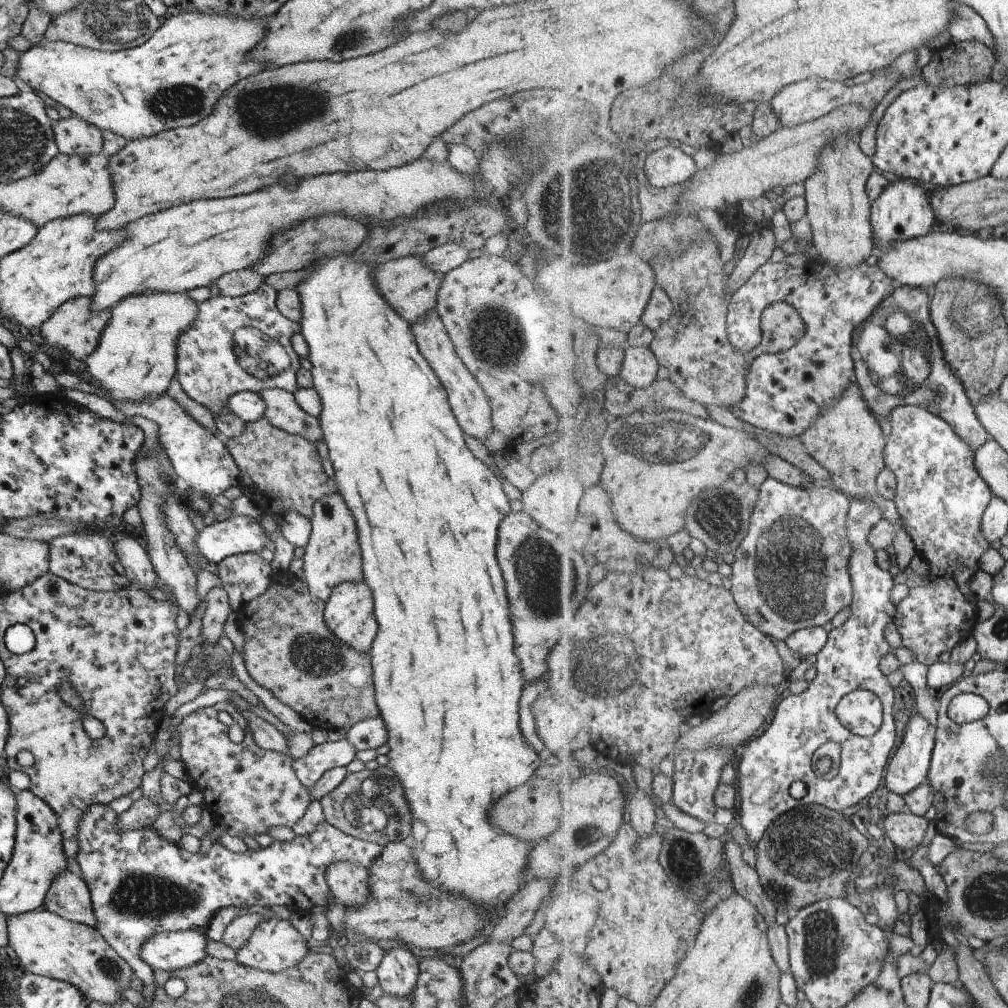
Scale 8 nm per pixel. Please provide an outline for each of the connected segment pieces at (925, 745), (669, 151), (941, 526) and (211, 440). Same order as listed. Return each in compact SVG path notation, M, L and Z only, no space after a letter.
M919 714L910 716L902 743L890 758L891 761L886 770L886 786L889 792L906 795L928 780L930 766L932 765L932 754L936 748L937 729L937 724L929 724Z
M671 145L653 151L645 159L645 175L655 187L665 188L688 181L693 178L697 170L691 155Z
M914 400L908 405L895 408L890 416L891 433L884 450L886 466L893 470L898 478L895 504L900 516L910 529L916 550L930 565L929 576L923 586L909 590L908 595L896 606L894 624L901 634L902 645L915 652L917 662L930 667L941 656L956 648L969 636L977 624L977 606L965 596L955 576L976 576L980 569L980 558L989 548L989 542L982 532L982 518L993 500L994 494L988 482L976 469L976 453L968 440L965 440L940 415L935 416L929 410L919 408Z
M167 393L156 397L145 397L138 401L111 401L113 408L125 417L137 415L155 422L158 428L158 442L172 464L180 484L193 492L212 498L227 490L229 486L239 487L239 472L226 445L208 429L199 425Z

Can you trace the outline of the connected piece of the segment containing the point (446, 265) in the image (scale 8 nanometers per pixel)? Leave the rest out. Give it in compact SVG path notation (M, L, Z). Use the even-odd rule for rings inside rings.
M449 242L428 250L420 259L423 266L426 266L431 272L437 276L443 276L467 259L467 253L468 251L461 244Z

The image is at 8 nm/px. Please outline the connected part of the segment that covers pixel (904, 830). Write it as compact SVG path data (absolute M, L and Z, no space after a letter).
M911 811L889 813L884 820L884 833L895 844L898 851L918 848L925 840L929 820Z

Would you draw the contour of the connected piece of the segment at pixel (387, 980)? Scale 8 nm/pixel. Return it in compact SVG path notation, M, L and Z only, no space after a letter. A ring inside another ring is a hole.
M401 942L386 944L386 951L374 970L383 993L409 996L418 975L416 957L416 952Z

